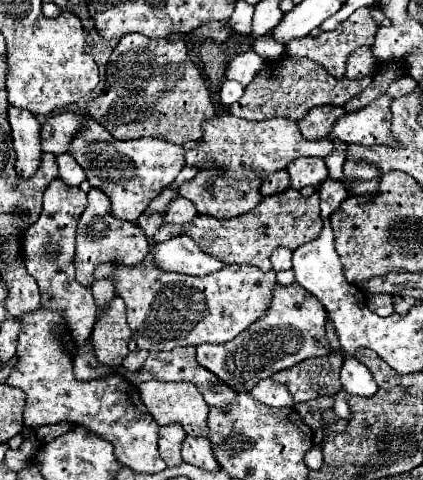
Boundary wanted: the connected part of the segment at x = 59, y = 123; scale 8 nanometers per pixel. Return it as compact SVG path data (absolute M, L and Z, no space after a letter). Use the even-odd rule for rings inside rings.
M72 112L48 116L46 122L42 122L42 130L40 130L42 150L56 156L68 152L70 138L78 132L82 124L84 124L84 116L72 114Z

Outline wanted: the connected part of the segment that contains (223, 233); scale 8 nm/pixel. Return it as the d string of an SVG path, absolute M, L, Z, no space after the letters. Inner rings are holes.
M290 188L284 194L266 196L250 214L242 214L238 218L218 220L210 216L196 216L196 222L188 222L184 226L178 224L162 224L156 232L154 240L164 242L174 236L188 234L202 252L222 258L228 264L252 264L258 266L262 272L270 270L270 254L278 246L286 246L290 250L296 250L298 246L312 242L320 236L322 230L322 218L320 218L320 198L314 192L310 198L304 198L298 190Z

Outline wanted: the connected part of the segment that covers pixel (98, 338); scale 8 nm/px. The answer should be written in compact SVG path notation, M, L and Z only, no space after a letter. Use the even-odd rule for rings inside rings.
M116 296L110 302L106 314L102 314L102 318L96 322L92 332L98 362L104 366L120 366L128 354L130 336L132 330L126 322L124 302L120 296Z

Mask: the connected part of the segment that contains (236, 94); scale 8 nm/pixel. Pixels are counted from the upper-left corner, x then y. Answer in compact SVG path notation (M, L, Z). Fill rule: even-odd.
M226 80L226 82L222 84L222 88L220 88L220 100L222 100L222 104L226 104L226 106L234 104L242 94L244 94L244 86L238 84L238 82L234 82L234 80Z

